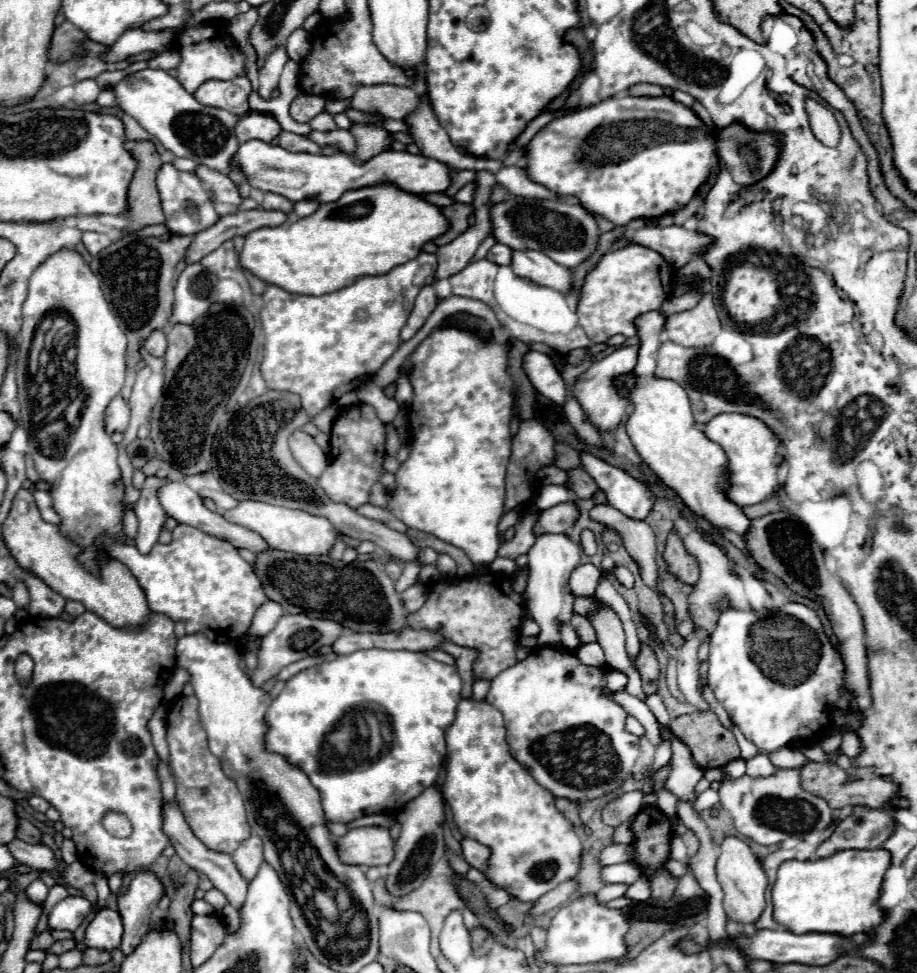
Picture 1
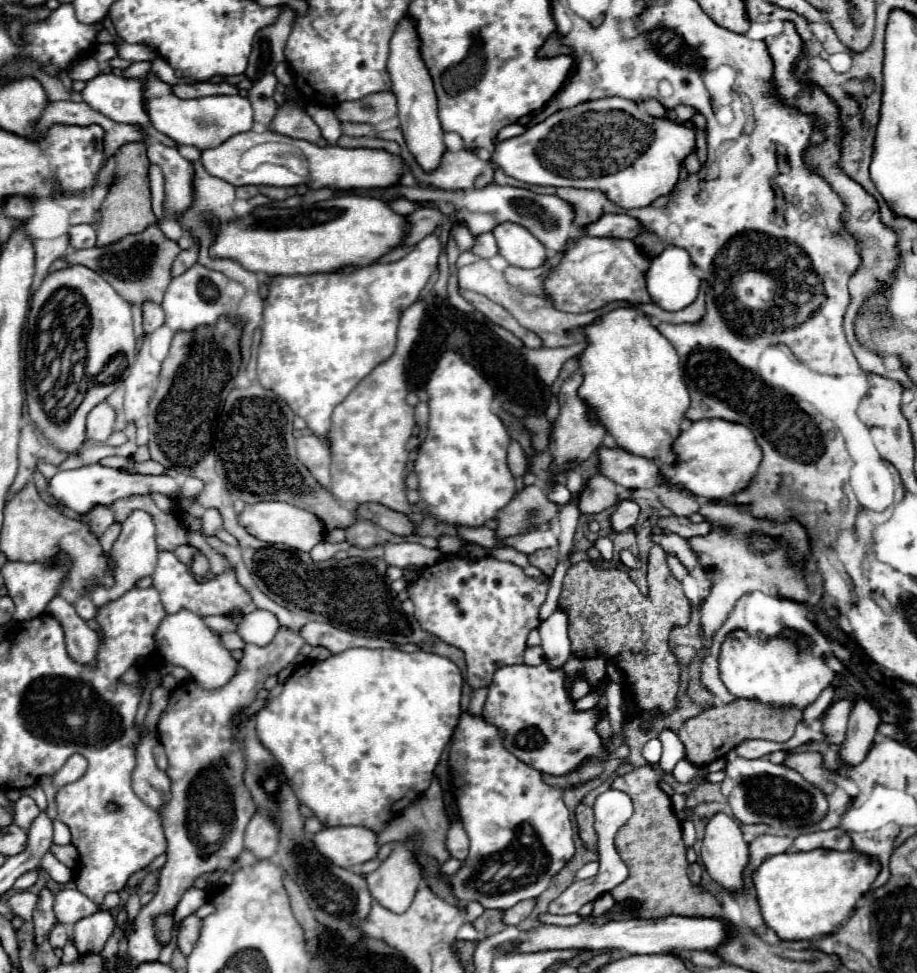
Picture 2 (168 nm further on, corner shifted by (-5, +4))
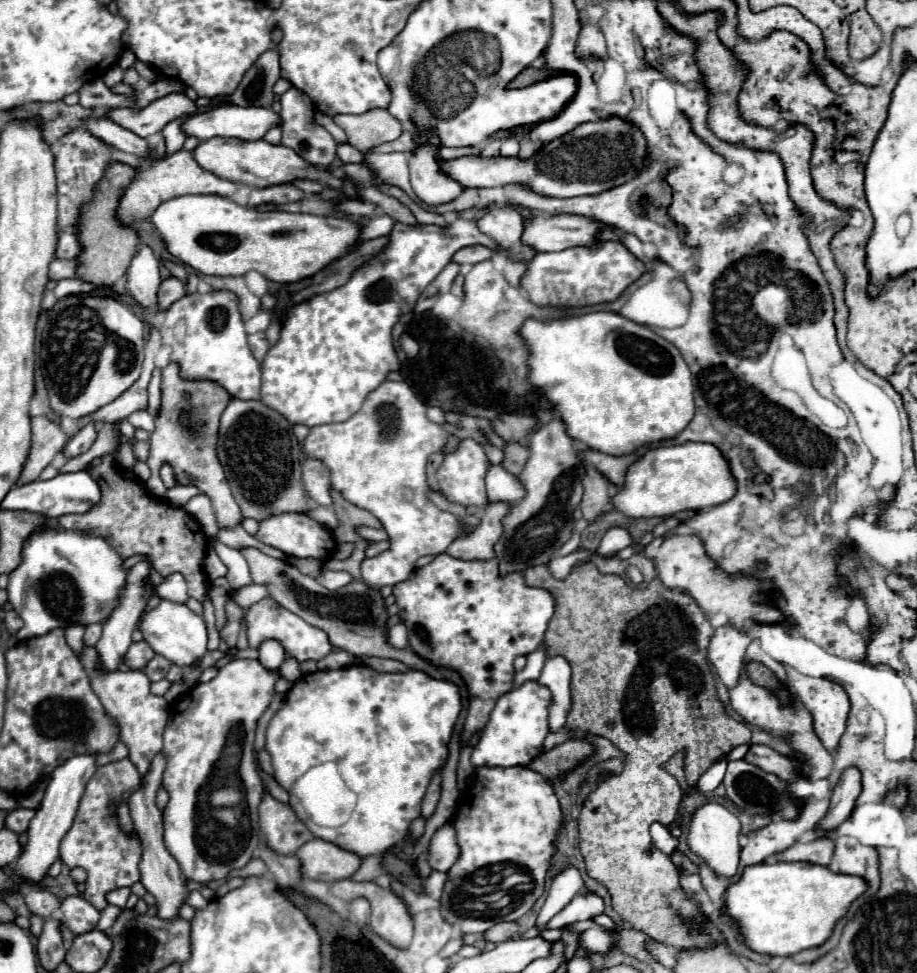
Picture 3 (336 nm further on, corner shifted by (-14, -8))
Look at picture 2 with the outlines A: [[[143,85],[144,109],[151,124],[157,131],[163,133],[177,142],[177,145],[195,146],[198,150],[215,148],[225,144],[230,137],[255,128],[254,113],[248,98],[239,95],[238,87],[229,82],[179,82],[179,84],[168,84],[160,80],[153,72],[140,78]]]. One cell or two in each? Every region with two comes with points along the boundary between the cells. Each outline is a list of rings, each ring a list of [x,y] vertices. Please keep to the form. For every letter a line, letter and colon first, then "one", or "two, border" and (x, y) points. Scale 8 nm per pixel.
A: two, border (173, 86), (172, 91), (181, 98), (198, 98), (206, 95), (220, 94), (238, 95)

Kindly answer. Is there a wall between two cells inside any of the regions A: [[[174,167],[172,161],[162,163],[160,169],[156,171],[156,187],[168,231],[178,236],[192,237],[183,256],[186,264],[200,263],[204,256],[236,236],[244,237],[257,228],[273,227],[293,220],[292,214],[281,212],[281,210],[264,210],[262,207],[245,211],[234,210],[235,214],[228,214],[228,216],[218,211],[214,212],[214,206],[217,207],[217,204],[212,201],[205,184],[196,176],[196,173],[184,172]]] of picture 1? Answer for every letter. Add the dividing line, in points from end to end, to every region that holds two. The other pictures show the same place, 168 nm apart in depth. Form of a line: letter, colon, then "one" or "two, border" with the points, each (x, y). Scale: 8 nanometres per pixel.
A: two, border (220, 213), (214, 223), (198, 231), (192, 237)

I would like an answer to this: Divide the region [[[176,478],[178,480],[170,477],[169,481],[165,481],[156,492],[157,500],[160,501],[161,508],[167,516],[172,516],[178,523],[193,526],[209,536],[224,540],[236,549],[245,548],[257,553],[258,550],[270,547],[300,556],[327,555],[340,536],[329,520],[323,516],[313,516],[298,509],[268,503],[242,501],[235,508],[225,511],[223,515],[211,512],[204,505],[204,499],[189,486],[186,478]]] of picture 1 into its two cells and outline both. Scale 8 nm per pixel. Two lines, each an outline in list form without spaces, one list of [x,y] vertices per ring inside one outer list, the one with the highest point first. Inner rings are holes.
[[[170,477],[169,481],[165,481],[156,492],[157,500],[160,501],[161,508],[164,509],[167,516],[172,516],[178,523],[193,526],[193,528],[198,528],[198,530],[209,534],[209,536],[224,540],[232,544],[236,549],[245,548],[251,550],[253,553],[257,553],[258,550],[269,548],[265,540],[261,539],[261,536],[256,535],[255,532],[238,526],[238,524],[231,524],[225,520],[222,514],[208,510],[206,505],[204,505],[204,499],[192,490],[186,478],[176,478],[178,480],[174,480],[173,477]]]
[[[242,501],[235,508],[223,513],[223,517],[231,524],[238,524],[261,536],[270,548],[293,552],[300,556],[327,555],[339,537],[329,520],[323,516],[313,516],[298,509],[284,508],[268,503]]]

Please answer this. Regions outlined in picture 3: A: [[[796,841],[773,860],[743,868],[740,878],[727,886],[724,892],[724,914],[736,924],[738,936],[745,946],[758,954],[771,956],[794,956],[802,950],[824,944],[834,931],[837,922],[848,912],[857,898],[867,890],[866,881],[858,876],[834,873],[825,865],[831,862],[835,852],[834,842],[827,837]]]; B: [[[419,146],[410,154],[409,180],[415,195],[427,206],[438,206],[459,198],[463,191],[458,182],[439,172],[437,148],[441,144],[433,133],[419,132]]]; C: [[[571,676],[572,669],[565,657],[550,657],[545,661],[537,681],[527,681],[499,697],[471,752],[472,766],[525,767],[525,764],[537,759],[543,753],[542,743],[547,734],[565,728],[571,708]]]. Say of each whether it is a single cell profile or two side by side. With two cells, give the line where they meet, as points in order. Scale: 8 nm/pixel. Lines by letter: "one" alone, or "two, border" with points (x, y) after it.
A: two, border (773, 860), (811, 862), (824, 866)
B: one
C: two, border (536, 681), (544, 685), (552, 697), (548, 707), (548, 728), (550, 731)

